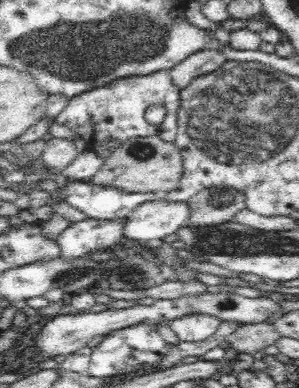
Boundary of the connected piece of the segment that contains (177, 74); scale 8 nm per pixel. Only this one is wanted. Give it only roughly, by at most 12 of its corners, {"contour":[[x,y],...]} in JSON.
{"contour":[[218,50],[192,53],[168,70],[180,90],[224,65]]}

